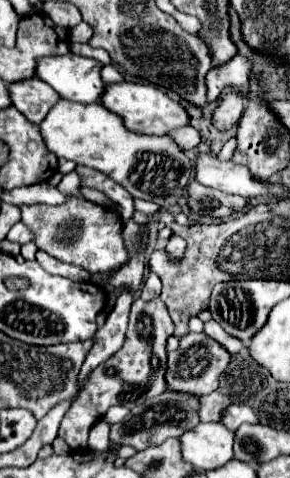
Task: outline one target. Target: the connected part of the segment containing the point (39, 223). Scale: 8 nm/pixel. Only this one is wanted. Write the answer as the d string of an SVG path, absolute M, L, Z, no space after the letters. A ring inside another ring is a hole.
M71 197L61 205L23 205L21 215L21 221L33 233L33 243L37 249L59 261L79 265L91 273L107 271L127 261L127 251L121 239L121 217L109 207L105 209L103 205Z

